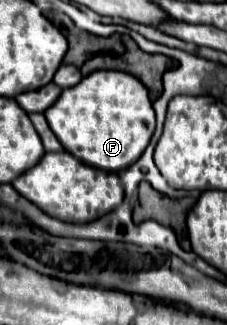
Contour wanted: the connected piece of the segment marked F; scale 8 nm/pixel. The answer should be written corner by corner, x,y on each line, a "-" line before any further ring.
93,71
79,85
63,89
45,117
65,151
91,167
115,173
141,157
155,131
155,111
145,85
123,71

